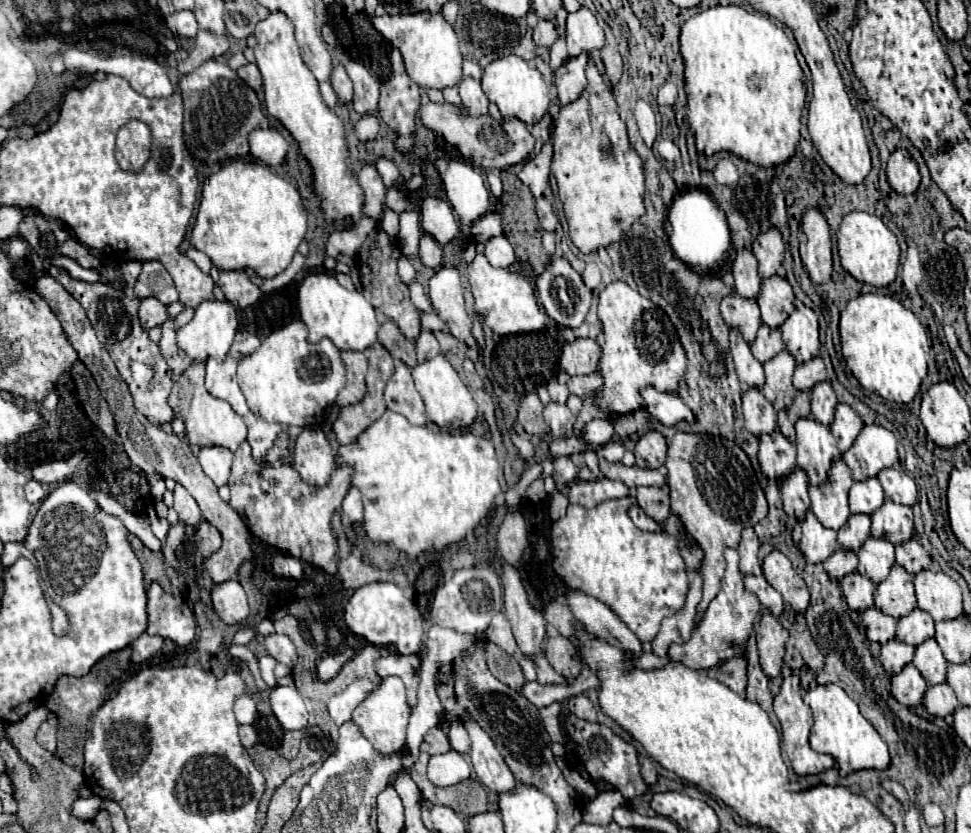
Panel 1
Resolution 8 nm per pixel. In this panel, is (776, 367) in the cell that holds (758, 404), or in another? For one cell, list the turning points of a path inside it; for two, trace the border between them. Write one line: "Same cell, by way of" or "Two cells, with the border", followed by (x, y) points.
Two cells, with the border (762, 389), (765, 398), (767, 398), (767, 400), (769, 400), (769, 402), (773, 404), (773, 408), (775, 408), (775, 410), (777, 411)

